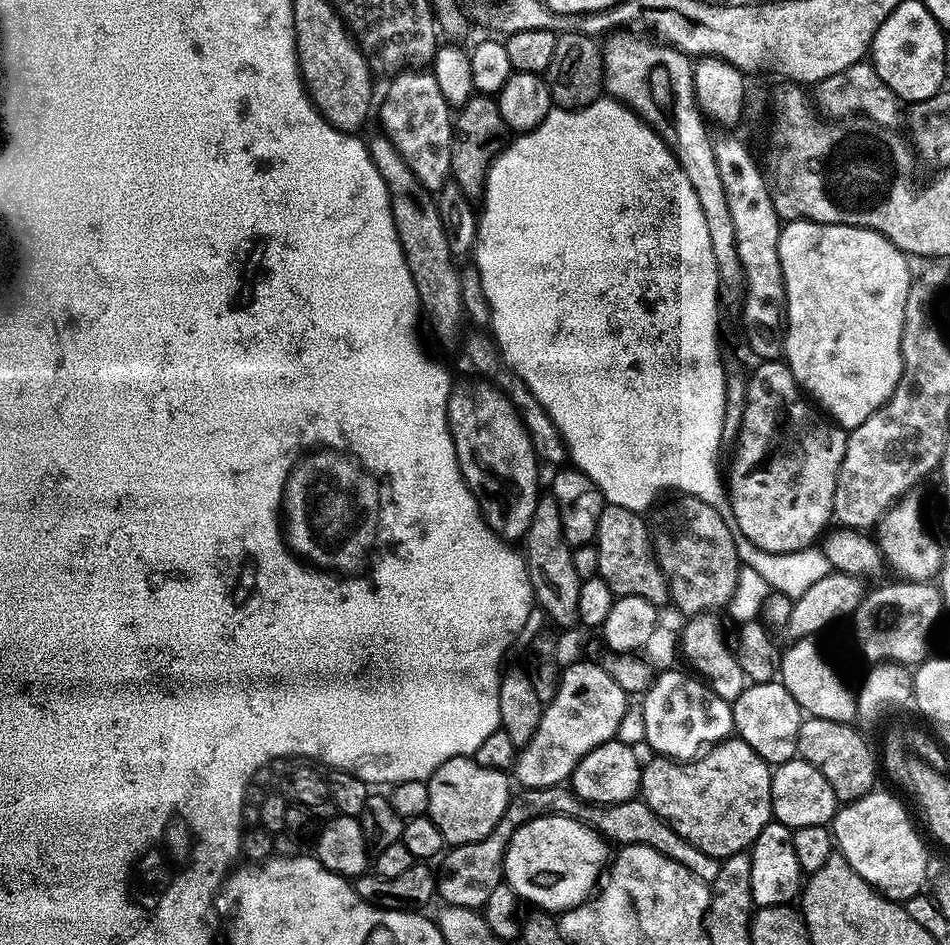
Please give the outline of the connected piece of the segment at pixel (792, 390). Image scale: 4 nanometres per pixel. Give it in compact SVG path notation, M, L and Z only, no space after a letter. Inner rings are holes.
M768 358L757 364L760 365L753 372L751 369L748 376L748 398L754 398L760 404L764 404L764 400L768 398L768 400L774 400L774 404L768 402L768 406L774 406L774 410L786 408L784 426L788 426L786 430L792 438L792 444L796 444L796 448L790 444L790 450L794 450L794 454L784 466L788 470L786 474L788 476L792 474L798 480L778 480L776 490L772 488L772 492L752 490L750 480L742 478L742 464L748 464L748 462L739 460L733 455L728 476L726 472L726 488L734 488L734 494L728 494L728 501L731 502L734 515L738 518L739 529L749 538L754 547L770 552L802 551L813 547L825 535L833 519L834 490L838 482L838 470L846 454L848 432L827 415L818 416L817 409L806 399L805 393L797 384L787 363L776 358ZM786 414L788 418L794 418L794 422L788 420L786 424ZM802 424L808 428L802 428Z

